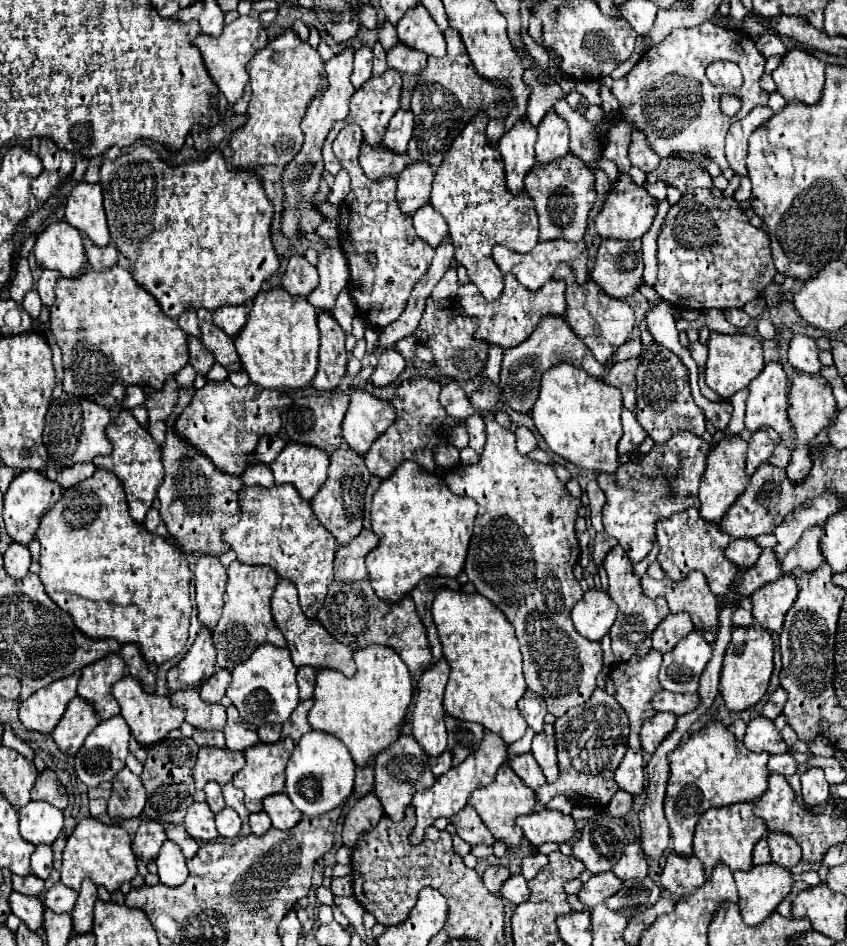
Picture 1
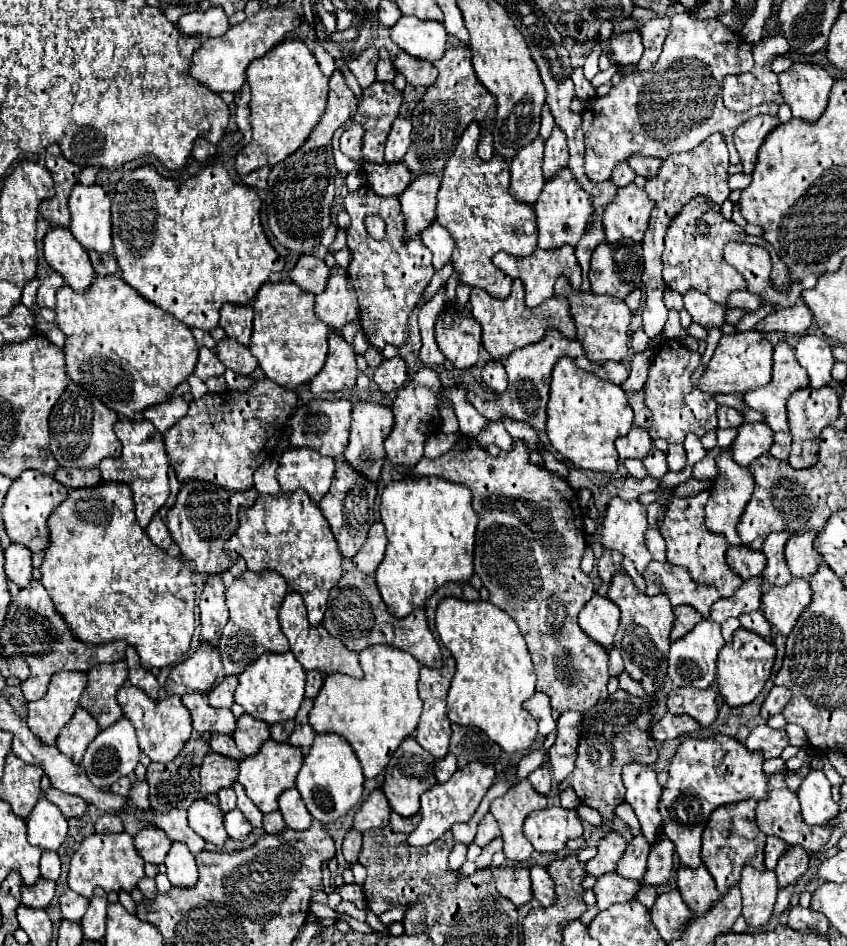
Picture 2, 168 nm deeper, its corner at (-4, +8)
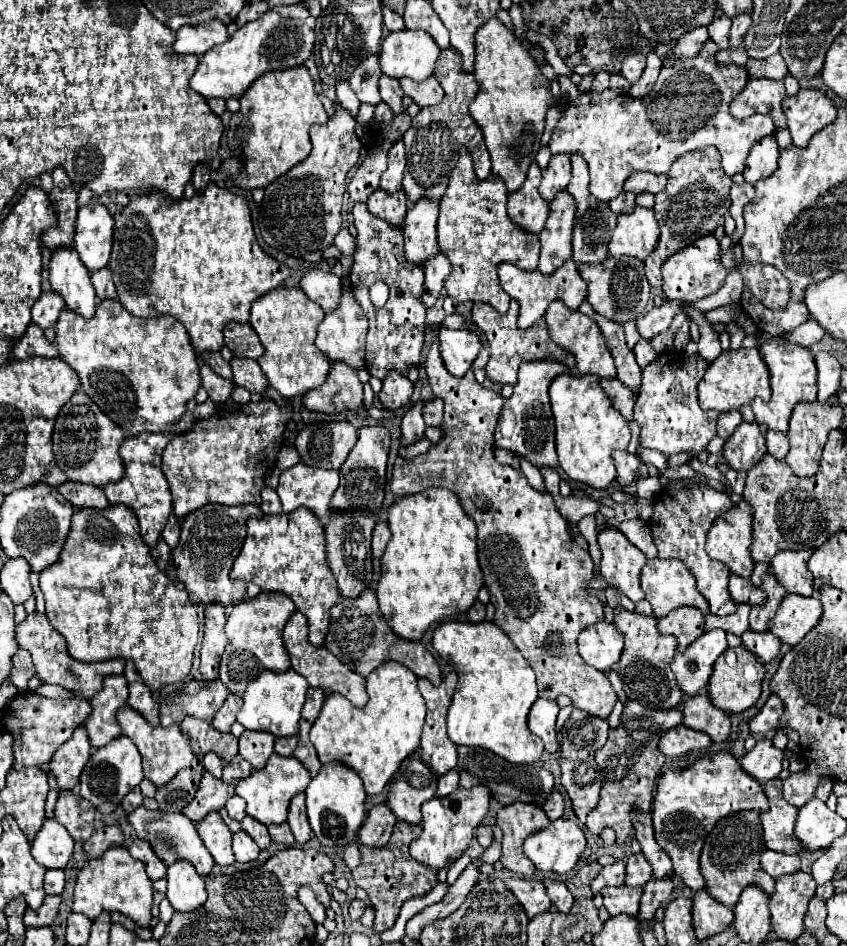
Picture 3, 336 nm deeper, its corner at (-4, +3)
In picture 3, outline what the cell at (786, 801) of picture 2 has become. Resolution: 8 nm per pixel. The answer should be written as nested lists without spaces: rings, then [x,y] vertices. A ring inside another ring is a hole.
[[[780,778],[768,780],[764,786],[764,792],[766,792],[768,802],[770,802],[770,810],[760,812],[766,848],[776,850],[776,852],[784,852],[784,854],[800,852],[802,842],[794,836],[798,808],[790,806],[782,798],[782,780]]]

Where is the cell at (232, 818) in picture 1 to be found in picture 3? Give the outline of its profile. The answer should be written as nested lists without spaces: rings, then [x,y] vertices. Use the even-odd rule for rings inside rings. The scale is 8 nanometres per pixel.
[[[244,830],[234,832],[232,848],[234,848],[234,854],[236,854],[236,860],[238,860],[238,862],[256,860],[256,858],[258,858],[258,852],[260,852],[258,844],[256,844]]]

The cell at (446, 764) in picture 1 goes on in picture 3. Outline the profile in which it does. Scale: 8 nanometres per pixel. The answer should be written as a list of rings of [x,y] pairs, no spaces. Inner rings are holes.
[[[448,770],[446,774],[440,776],[438,780],[438,790],[436,790],[436,796],[448,796],[450,792],[454,792],[458,788],[458,772],[456,770]]]

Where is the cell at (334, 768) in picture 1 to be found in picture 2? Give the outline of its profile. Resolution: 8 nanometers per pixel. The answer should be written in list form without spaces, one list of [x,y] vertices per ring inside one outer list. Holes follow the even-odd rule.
[[[334,733],[316,735],[310,755],[304,757],[304,765],[298,773],[296,789],[300,791],[310,815],[324,825],[338,821],[352,807],[356,807],[362,799],[364,775],[362,767],[358,765],[358,759],[350,749],[350,743],[342,737],[336,737]]]

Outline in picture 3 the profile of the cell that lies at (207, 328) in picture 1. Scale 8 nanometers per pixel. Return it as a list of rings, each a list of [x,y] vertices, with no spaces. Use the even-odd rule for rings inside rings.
[[[232,358],[230,366],[234,372],[234,384],[238,384],[250,392],[264,392],[266,390],[268,382],[266,382],[266,376],[262,374],[256,360]]]

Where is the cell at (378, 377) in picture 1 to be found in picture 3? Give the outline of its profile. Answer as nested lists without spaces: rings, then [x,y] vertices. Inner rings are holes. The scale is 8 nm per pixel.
[[[390,370],[388,376],[382,380],[382,390],[378,394],[382,406],[388,410],[398,410],[404,404],[408,404],[410,396],[412,396],[412,382],[404,374]]]

